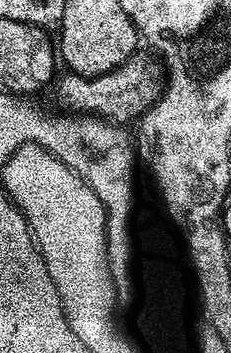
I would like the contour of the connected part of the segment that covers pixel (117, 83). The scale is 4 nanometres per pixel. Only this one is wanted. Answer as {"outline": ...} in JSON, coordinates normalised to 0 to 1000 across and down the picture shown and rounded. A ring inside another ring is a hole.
{"outline":[[[615,153],[567,159],[558,170],[468,210],[398,218],[281,212],[255,212],[242,227],[251,252],[238,255],[234,272],[268,303],[255,309],[303,323],[429,329],[455,343],[489,343],[524,357],[558,354],[558,340],[593,343],[649,297],[684,286],[710,246],[693,215],[684,227],[662,187],[615,161]]]}

